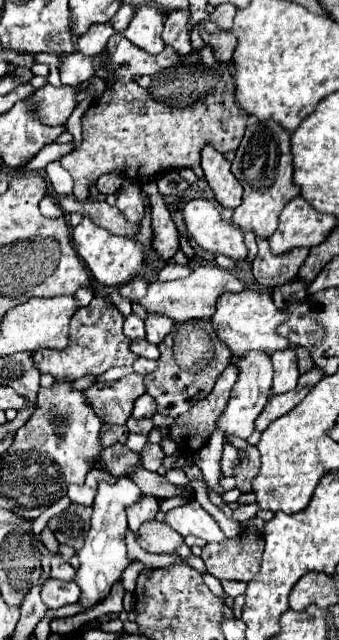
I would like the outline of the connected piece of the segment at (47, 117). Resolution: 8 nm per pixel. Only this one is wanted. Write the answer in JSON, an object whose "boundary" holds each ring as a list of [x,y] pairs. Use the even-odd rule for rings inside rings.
{"boundary":[[[45,85],[41,89],[37,89],[35,93],[35,105],[39,105],[39,119],[45,125],[65,125],[69,115],[75,109],[75,87],[53,87],[53,85]]]}

